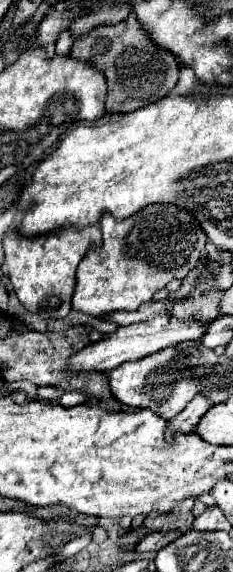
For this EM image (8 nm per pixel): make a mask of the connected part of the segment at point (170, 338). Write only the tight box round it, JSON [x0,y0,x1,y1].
[69,314,205,372]

